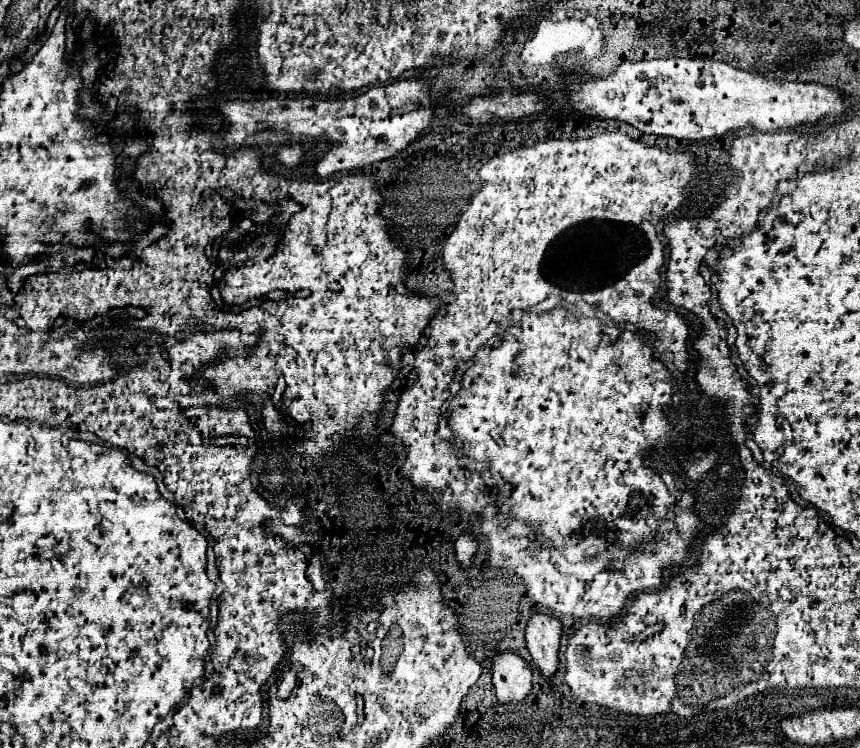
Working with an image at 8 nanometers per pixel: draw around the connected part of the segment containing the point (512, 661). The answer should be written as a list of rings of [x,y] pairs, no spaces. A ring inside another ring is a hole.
[[[500,652],[490,658],[492,686],[496,688],[496,696],[500,704],[518,704],[522,702],[532,688],[532,668],[530,664],[514,654]]]

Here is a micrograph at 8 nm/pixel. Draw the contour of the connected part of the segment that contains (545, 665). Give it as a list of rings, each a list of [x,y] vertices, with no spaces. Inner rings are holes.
[[[532,614],[526,624],[526,644],[532,660],[540,668],[542,676],[550,678],[558,668],[562,624],[558,618],[548,614]]]

